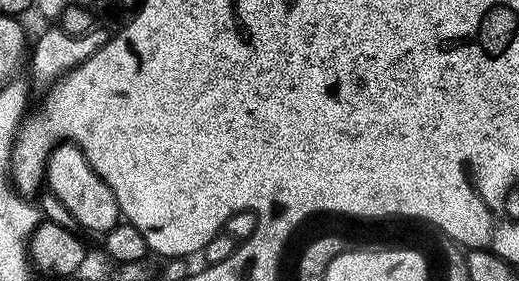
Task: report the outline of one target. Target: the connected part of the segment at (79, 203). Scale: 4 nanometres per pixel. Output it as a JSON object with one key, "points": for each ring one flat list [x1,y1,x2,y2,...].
{"points":[[63,142,49,151,44,182,49,193,54,194,60,203,64,204,64,208,70,213,70,218,83,226,81,227,83,231,105,232,118,225,120,215,116,196,112,196,112,188,104,184,102,177,88,164,84,152,74,143]]}

